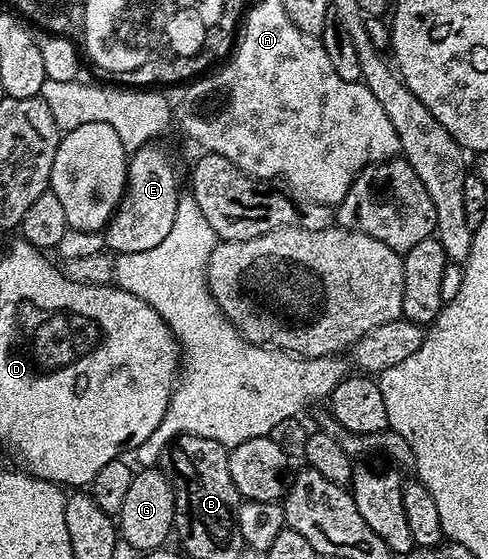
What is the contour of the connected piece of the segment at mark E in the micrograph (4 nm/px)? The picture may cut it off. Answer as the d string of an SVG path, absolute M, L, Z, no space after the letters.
M151 142L138 148L129 157L126 169L126 189L118 209L104 229L105 247L111 253L136 254L140 250L152 250L152 246L160 246L172 230L172 222L176 218L178 198L184 184L178 181L178 172L170 161L170 156L157 143Z

